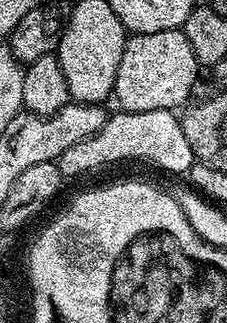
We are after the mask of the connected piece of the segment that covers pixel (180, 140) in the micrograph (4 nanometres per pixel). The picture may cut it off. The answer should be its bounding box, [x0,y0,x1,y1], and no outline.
[58,108,194,178]

